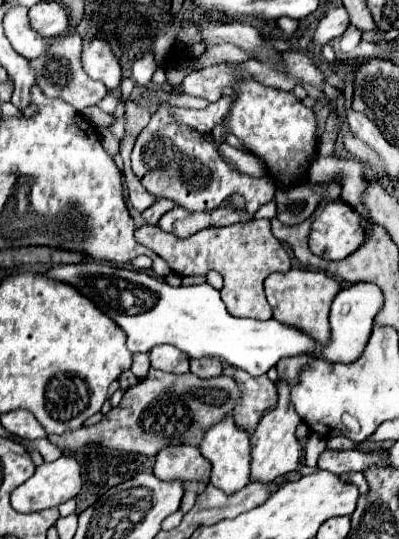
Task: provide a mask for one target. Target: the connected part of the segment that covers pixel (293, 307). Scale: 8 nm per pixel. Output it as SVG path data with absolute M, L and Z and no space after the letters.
M289 269L287 273L271 273L265 279L267 301L273 309L273 317L281 323L295 325L319 343L327 343L327 315L331 299L339 293L339 281L321 271L311 269Z

